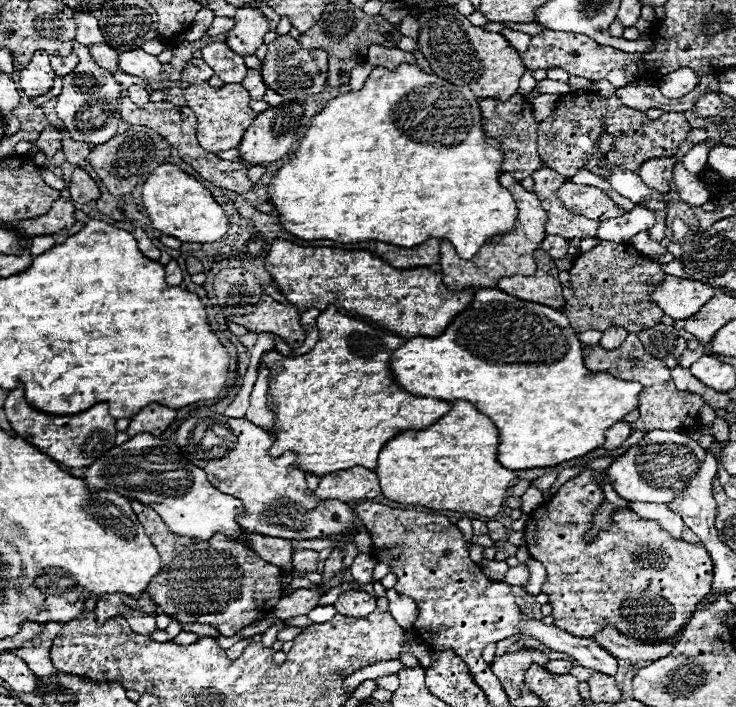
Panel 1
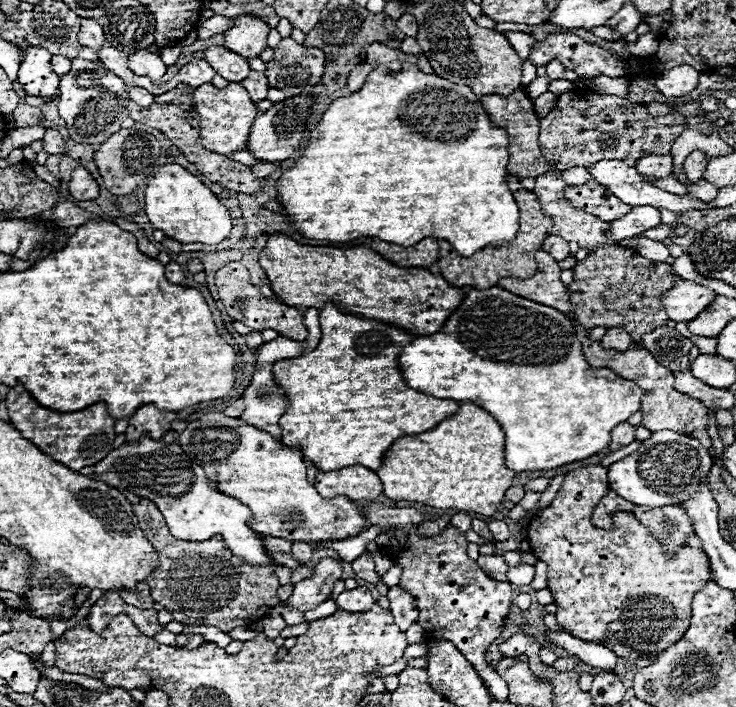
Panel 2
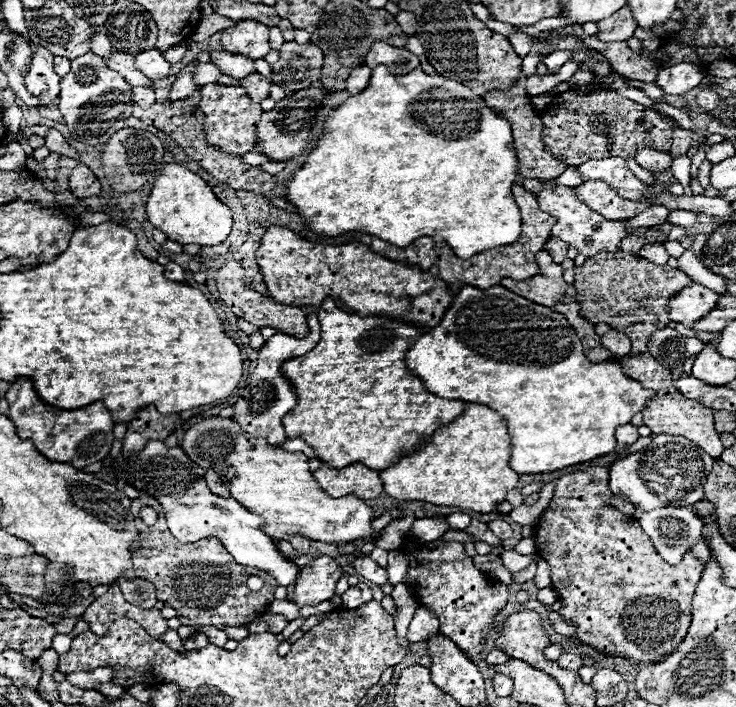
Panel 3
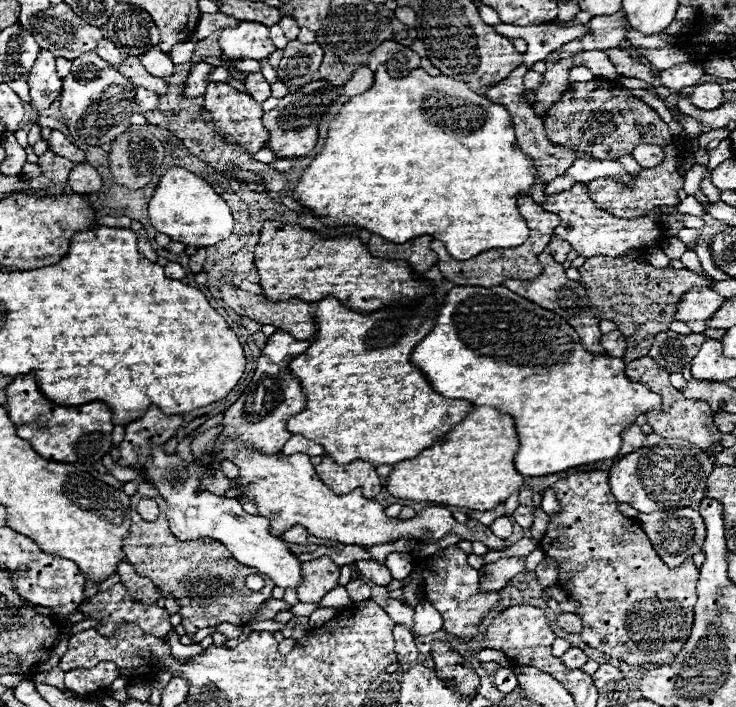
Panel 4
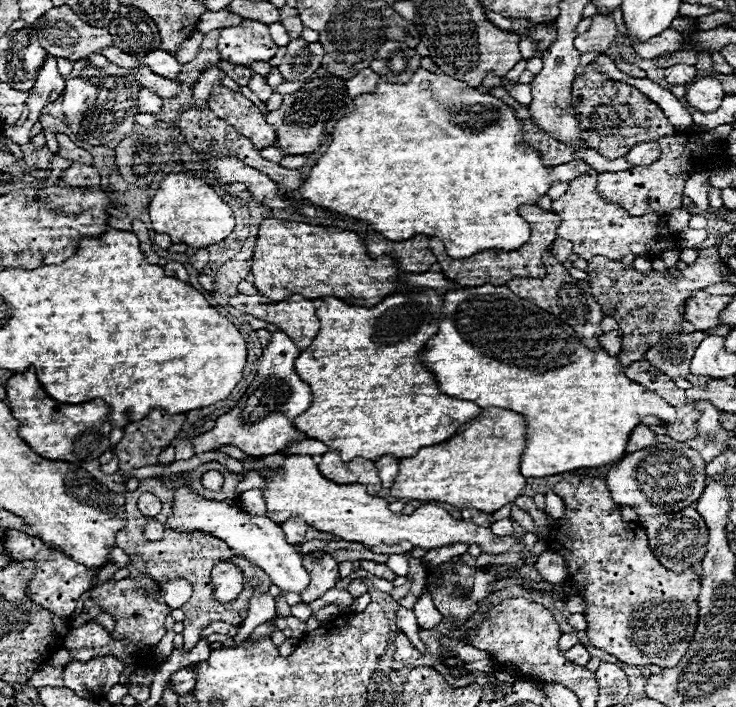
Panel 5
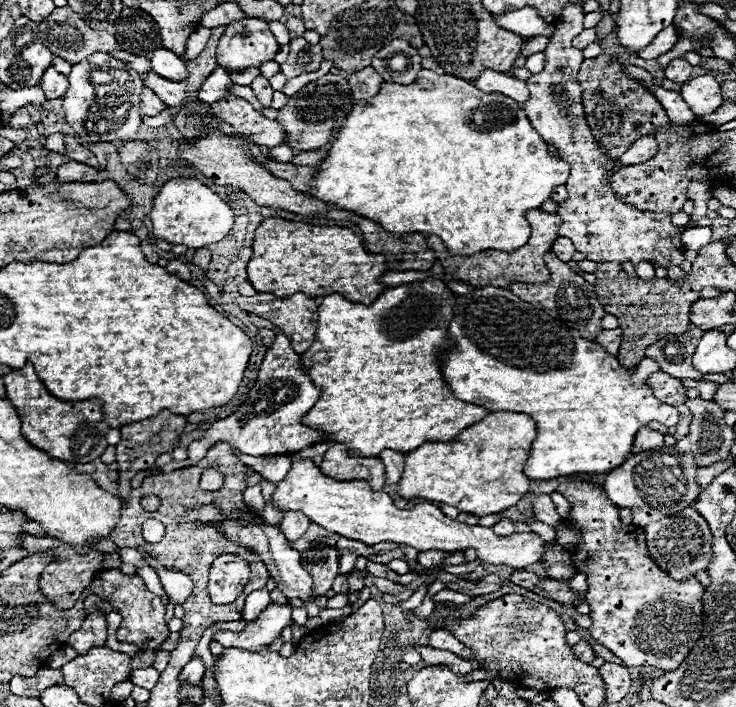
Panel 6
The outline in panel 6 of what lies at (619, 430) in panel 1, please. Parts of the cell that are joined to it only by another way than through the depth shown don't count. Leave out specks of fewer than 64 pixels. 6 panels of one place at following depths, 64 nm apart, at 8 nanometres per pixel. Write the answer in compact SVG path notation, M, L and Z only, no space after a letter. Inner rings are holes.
M644 426L636 434L636 440L634 440L634 446L632 446L632 454L644 452L644 450L654 450L654 448L664 448L664 434Z

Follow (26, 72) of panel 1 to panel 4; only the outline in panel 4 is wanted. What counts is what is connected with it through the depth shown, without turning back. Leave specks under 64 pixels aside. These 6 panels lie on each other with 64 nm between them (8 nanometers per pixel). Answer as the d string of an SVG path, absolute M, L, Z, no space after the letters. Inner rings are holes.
M42 50L38 62L30 72L30 106L34 112L48 108L62 90L62 78L56 74L54 56L48 50Z

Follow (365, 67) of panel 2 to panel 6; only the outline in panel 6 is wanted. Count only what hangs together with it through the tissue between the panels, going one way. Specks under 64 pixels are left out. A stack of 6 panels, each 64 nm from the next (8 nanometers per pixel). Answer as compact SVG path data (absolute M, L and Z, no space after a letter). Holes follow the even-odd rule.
M368 66L368 68L360 70L360 72L354 72L354 76L350 76L348 82L352 86L352 94L354 94L356 100L368 100L368 98L378 94L380 84L384 80L372 66Z

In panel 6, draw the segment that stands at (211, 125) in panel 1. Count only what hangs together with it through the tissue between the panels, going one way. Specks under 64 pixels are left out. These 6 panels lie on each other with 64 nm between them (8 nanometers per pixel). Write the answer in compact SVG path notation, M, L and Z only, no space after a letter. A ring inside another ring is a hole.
M228 94L224 100L214 102L210 108L216 118L232 124L240 136L246 136L258 146L274 148L286 142L286 132L282 130L282 124L256 112L244 98Z

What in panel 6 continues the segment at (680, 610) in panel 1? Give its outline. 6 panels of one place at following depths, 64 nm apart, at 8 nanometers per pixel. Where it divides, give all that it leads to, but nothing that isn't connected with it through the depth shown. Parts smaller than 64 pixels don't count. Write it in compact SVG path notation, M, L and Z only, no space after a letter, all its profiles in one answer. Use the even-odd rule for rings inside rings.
M564 482L558 486L558 492L572 504L572 512L564 524L578 526L582 532L582 546L572 552L572 558L578 572L588 574L586 602L592 608L592 638L612 650L620 660L624 660L626 666L654 666L664 672L678 668L702 634L702 594L706 588L696 578L676 582L662 572L646 550L644 530L634 524L628 526L620 522L618 508L608 500L602 486L590 482Z

